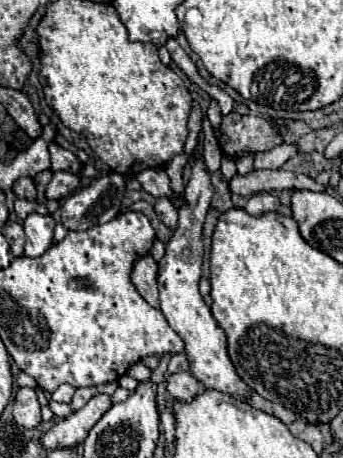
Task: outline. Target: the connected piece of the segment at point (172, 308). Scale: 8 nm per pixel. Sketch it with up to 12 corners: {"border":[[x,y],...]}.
{"border":[[204,161],[158,261],[160,311],[206,389],[246,387],[204,303],[202,225],[212,199]]}

